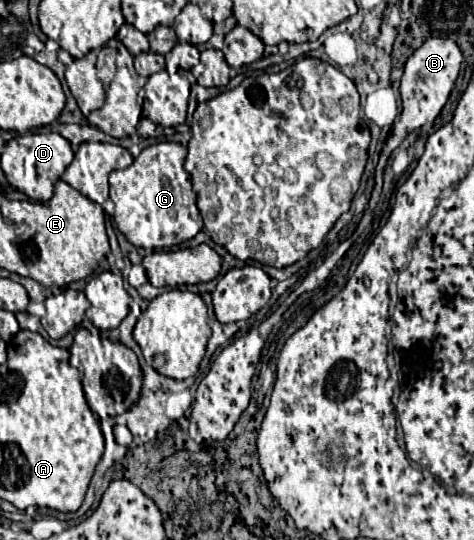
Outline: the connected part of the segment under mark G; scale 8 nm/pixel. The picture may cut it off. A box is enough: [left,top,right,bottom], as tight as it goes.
[110,142,202,250]

